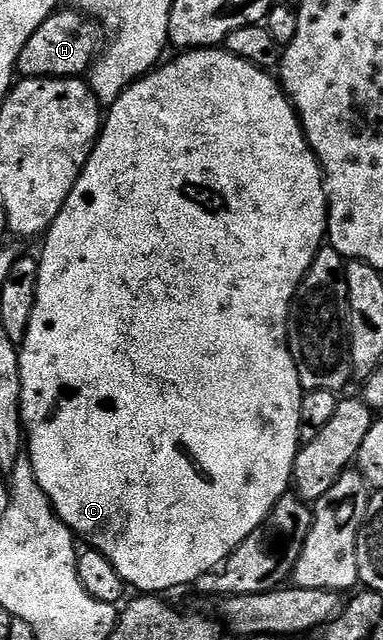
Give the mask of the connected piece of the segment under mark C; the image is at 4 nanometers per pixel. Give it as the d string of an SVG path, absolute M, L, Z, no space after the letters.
M216 46L216 47L214 47L214 48L193 48L193 49L190 49L190 50L187 50L187 51L184 51L184 52L183 52L183 53L182 53L182 54L179 54L179 57L177 57L177 58L176 58L176 60L171 60L171 61L169 61L169 60L170 60L170 59L168 59L168 60L167 60L167 61L166 61L166 62L163 62L163 63L160 63L160 64L159 64L159 65L158 65L158 67L156 67L156 68L155 68L155 69L154 69L154 70L152 70L152 71L150 71L150 72L148 72L148 73L147 73L147 75L145 75L145 76L142 76L142 78L141 78L141 79L140 79L140 80L136 80L136 81L135 81L135 83L134 83L134 84L130 84L130 85L129 85L129 86L128 86L128 87L127 87L127 88L126 88L126 89L125 89L125 91L124 91L124 92L122 92L122 94L120 94L120 95L119 95L119 97L117 97L117 99L116 99L116 100L114 100L114 101L113 101L113 102L112 102L112 103L111 103L111 104L110 104L110 105L109 105L109 111L108 111L108 112L111 112L111 113L109 113L109 114L108 114L108 116L107 116L107 113L106 113L106 116L105 116L105 119L104 119L104 120L103 120L103 121L102 121L102 124L101 124L101 127L100 127L100 129L99 129L99 139L98 139L98 140L96 140L96 141L95 141L95 149L93 149L93 150L92 150L92 151L91 151L91 153L90 153L90 154L89 154L89 158L88 158L88 159L87 159L87 161L86 161L86 162L85 162L85 166L84 166L84 167L83 167L83 169L82 169L82 170L81 170L81 174L80 174L80 175L79 175L79 177L78 177L78 178L77 178L77 182L76 182L76 183L75 183L75 185L74 185L74 186L73 186L73 190L72 190L72 191L71 191L71 193L70 193L70 194L69 194L69 198L65 198L65 206L64 206L64 207L63 207L63 209L62 209L62 210L61 210L61 214L57 214L57 218L56 218L56 219L55 219L55 220L54 220L54 221L53 221L53 222L52 222L52 223L51 223L51 226L50 226L50 228L48 228L48 229L47 229L47 231L46 231L46 233L45 233L45 239L44 239L44 240L43 240L43 241L42 241L42 243L43 243L43 242L44 242L44 244L43 244L43 253L41 253L41 254L40 254L40 253L38 253L38 256L37 256L37 259L38 259L38 261L39 261L39 277L38 277L38 278L37 278L37 298L36 298L36 299L35 299L35 305L34 305L34 306L33 306L33 318L29 318L29 330L28 330L28 331L27 331L27 333L26 333L26 334L25 334L25 338L24 338L24 339L23 339L23 342L22 342L22 344L20 344L20 345L19 345L19 361L20 361L20 362L21 362L21 414L22 414L22 415L23 415L23 418L22 418L22 422L23 422L23 427L24 427L24 429L25 429L25 452L26 452L26 455L27 455L27 456L28 456L28 457L29 457L29 463L31 463L31 465L32 465L32 466L33 466L33 474L37 474L37 482L38 482L38 483L39 483L39 485L40 485L40 486L41 486L41 490L45 490L45 494L46 494L46 495L47 495L47 497L48 497L48 498L49 498L49 502L50 502L50 503L51 503L51 504L52 504L52 505L53 505L53 507L55 507L55 513L56 513L56 514L57 514L57 515L59 515L59 517L60 517L60 518L61 518L61 522L65 522L65 526L66 526L66 527L67 527L67 528L69 528L69 529L71 529L71 531L72 531L72 532L74 532L74 533L75 533L75 535L76 535L76 537L78 537L78 539L79 539L79 540L80 540L80 541L82 541L82 543L83 543L83 540L84 540L84 542L85 542L85 543L84 543L84 545L87 545L87 546L90 546L90 547L92 547L92 548L95 548L95 549L96 549L96 550L97 550L97 551L98 551L98 552L100 552L100 553L101 553L101 554L105 554L105 558L109 558L109 562L113 562L113 567L115 567L115 569L116 569L116 570L117 570L117 574L121 574L121 578L122 578L122 579L123 579L123 581L125 581L125 583L127 583L127 584L128 584L128 585L129 585L129 586L130 586L130 587L131 587L131 588L132 588L132 589L134 589L134 591L135 591L135 592L136 592L136 593L139 593L139 594L168 594L168 593L167 593L167 592L171 592L171 591L173 591L173 590L174 590L174 588L183 588L183 587L185 587L185 586L186 586L186 584L191 584L191 585L194 585L194 584L195 584L195 583L196 583L196 582L197 582L197 581L199 581L199 579L201 579L201 577L203 577L203 575L204 575L204 574L206 574L206 573L207 573L207 572L212 572L212 571L213 571L213 569L215 569L215 568L217 568L217 567L219 567L219 565L220 565L220 564L222 564L222 563L223 563L223 561L225 561L225 560L227 560L227 559L228 559L228 558L229 558L229 554L233 554L233 550L234 550L234 549L235 549L235 548L236 548L236 547L237 547L237 546L241 546L241 542L245 542L245 538L249 538L249 534L253 534L253 530L257 530L257 529L258 529L258 528L262 528L262 527L264 527L264 525L266 525L266 522L267 522L267 516L268 516L268 515L269 515L269 514L270 514L270 513L271 513L271 511L272 511L272 510L273 510L273 506L277 506L277 502L278 502L278 501L279 501L279 500L280 500L280 498L281 498L281 497L283 497L283 496L286 496L286 495L288 495L288 492L289 492L289 489L290 489L290 488L291 488L291 487L292 487L292 484L293 484L293 481L292 481L292 479L291 479L291 475L292 475L292 474L293 474L293 466L294 466L294 465L295 465L295 459L296 459L296 458L297 458L297 454L298 454L298 453L299 453L299 449L300 449L300 447L301 447L301 445L300 445L300 442L299 442L299 431L300 431L300 430L301 430L301 402L302 402L302 401L303 401L303 397L304 397L304 395L305 395L305 393L304 393L304 391L303 391L303 387L302 387L302 386L301 386L301 382L300 382L300 381L299 381L299 375L298 375L298 374L297 374L297 366L296 366L296 365L295 365L295 363L294 363L294 362L293 362L293 354L292 354L292 353L291 353L291 348L290 348L290 346L289 346L289 345L287 345L287 323L289 323L289 322L290 322L290 320L291 320L291 306L292 306L292 304L294 304L294 302L295 302L295 295L296 295L296 294L297 294L297 290L298 290L298 289L299 289L299 283L300 283L300 282L301 282L301 281L303 281L303 279L304 279L304 278L305 278L305 274L306 274L306 273L307 273L307 271L308 271L308 270L309 270L309 266L310 266L310 265L311 265L311 263L312 263L312 262L313 262L313 258L314 258L314 257L315 257L315 255L316 255L316 254L318 254L318 253L319 253L319 250L320 250L320 248L322 248L322 247L324 247L324 244L325 244L325 241L326 241L326 240L327 240L327 185L326 185L326 184L324 184L324 182L323 182L323 168L322 168L322 167L321 167L321 165L319 165L319 159L317 159L317 157L316 157L316 156L315 156L315 152L314 152L314 151L313 151L313 149L312 149L312 148L311 148L311 147L310 147L310 146L309 146L309 142L308 142L308 141L307 141L307 134L306 134L306 132L304 132L304 130L303 130L303 124L302 124L302 123L301 123L301 121L300 121L300 120L299 120L299 114L298 114L298 112L296 112L296 110L295 110L295 108L294 108L294 106L293 106L293 105L292 105L292 104L291 104L291 99L290 99L290 98L288 98L288 97L287 97L287 93L286 93L286 92L284 92L284 91L283 91L283 86L282 86L282 84L280 84L280 83L279 83L279 81L278 81L278 79L276 79L276 77L275 77L275 76L274 76L274 75L272 75L272 73L271 73L271 72L270 72L270 71L268 71L268 69L265 69L265 68L258 68L258 67L257 67L257 66L253 66L253 65L252 65L252 64L250 64L250 63L249 63L249 62L245 62L245 58L237 58L237 57L236 57L236 56L235 56L235 55L234 55L234 54L233 54L233 53L231 53L231 52L228 52L228 51L227 51L227 49L226 49L226 47L223 47L223 46Z

